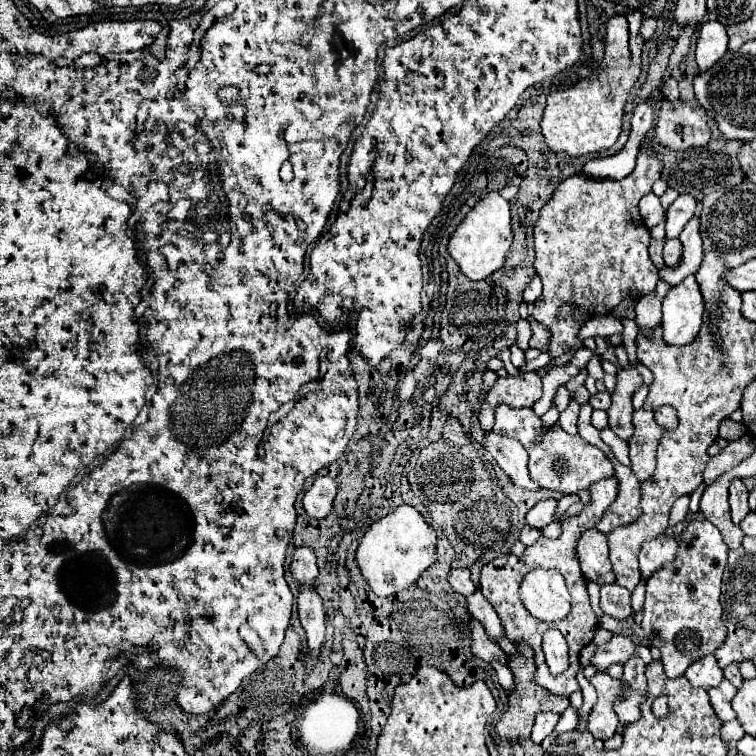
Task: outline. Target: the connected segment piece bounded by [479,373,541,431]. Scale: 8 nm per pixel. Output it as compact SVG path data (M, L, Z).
M521 373L519 377L497 379L479 411L479 421L485 431L491 431L495 405L513 401L513 407L531 407L541 397L541 379L537 373Z

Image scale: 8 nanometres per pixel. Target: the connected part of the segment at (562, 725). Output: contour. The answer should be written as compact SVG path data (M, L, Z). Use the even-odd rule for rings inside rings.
M569 705L562 713L559 723L557 723L553 732L541 743L544 750L547 750L551 743L562 733L573 731L578 722L578 715L575 709Z

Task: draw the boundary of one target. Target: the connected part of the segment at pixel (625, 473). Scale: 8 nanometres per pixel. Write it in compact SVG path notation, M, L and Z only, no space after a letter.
M599 443L599 449L603 449L603 453L613 461L615 467L615 477L619 479L619 495L617 501L605 511L605 517L597 523L597 531L601 533L611 533L617 527L635 523L643 509L641 509L641 483L637 481L637 477L633 477L633 471L621 463L617 463L617 459L613 457L611 449L605 443Z

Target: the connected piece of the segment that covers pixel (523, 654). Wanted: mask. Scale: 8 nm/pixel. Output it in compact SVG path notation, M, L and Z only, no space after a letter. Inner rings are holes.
M519 643L517 649L519 649L519 655L511 657L511 661L509 661L509 665L513 665L513 675L515 675L517 689L513 693L509 693L509 709L503 713L503 737L501 739L507 739L507 741L529 739L531 727L535 723L537 713L541 713L541 711L557 711L557 713L561 713L569 705L567 697L549 695L545 689L537 687L537 683L533 681L535 665L533 665L533 651L529 649L529 645Z

